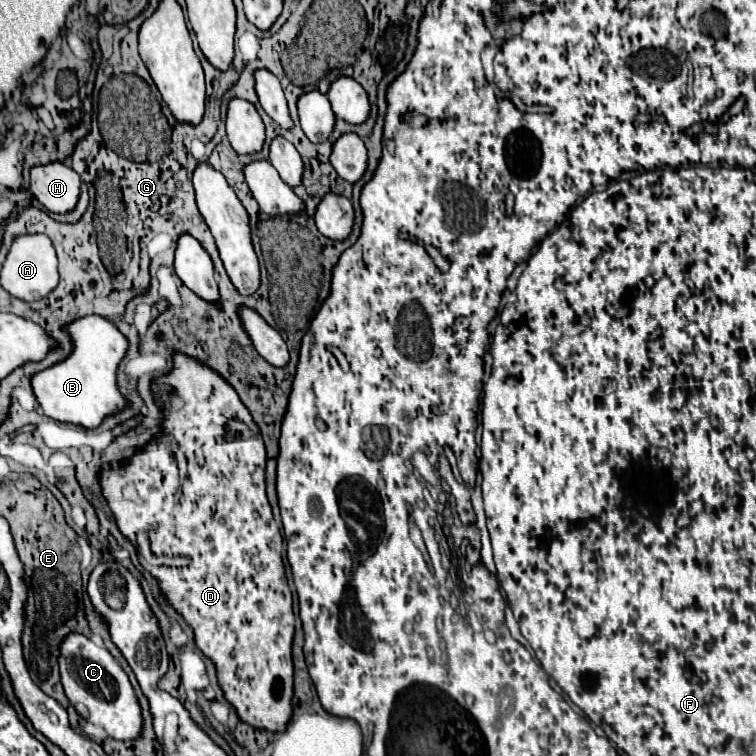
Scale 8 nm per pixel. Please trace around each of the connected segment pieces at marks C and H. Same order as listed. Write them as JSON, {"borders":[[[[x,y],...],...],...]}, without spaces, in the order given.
{"borders":[[[[70,634],[62,642],[58,664],[64,692],[84,720],[102,726],[108,732],[108,736],[116,740],[136,740],[136,736],[140,736],[144,722],[140,702],[134,694],[128,674],[106,648],[94,644],[90,638],[82,634]]],[[[60,164],[36,166],[30,172],[30,192],[48,210],[56,214],[68,214],[76,208],[80,198],[80,176]]]]}

